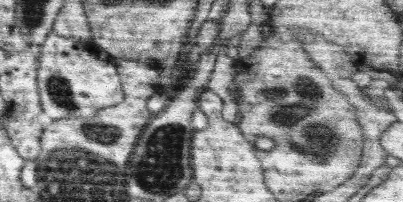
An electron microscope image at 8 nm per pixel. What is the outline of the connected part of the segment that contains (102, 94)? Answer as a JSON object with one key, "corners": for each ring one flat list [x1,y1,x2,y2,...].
{"corners":[[51,30,37,52,37,62,41,107,51,120,93,118,102,108,118,105,125,98,115,60,93,42,59,36]]}

